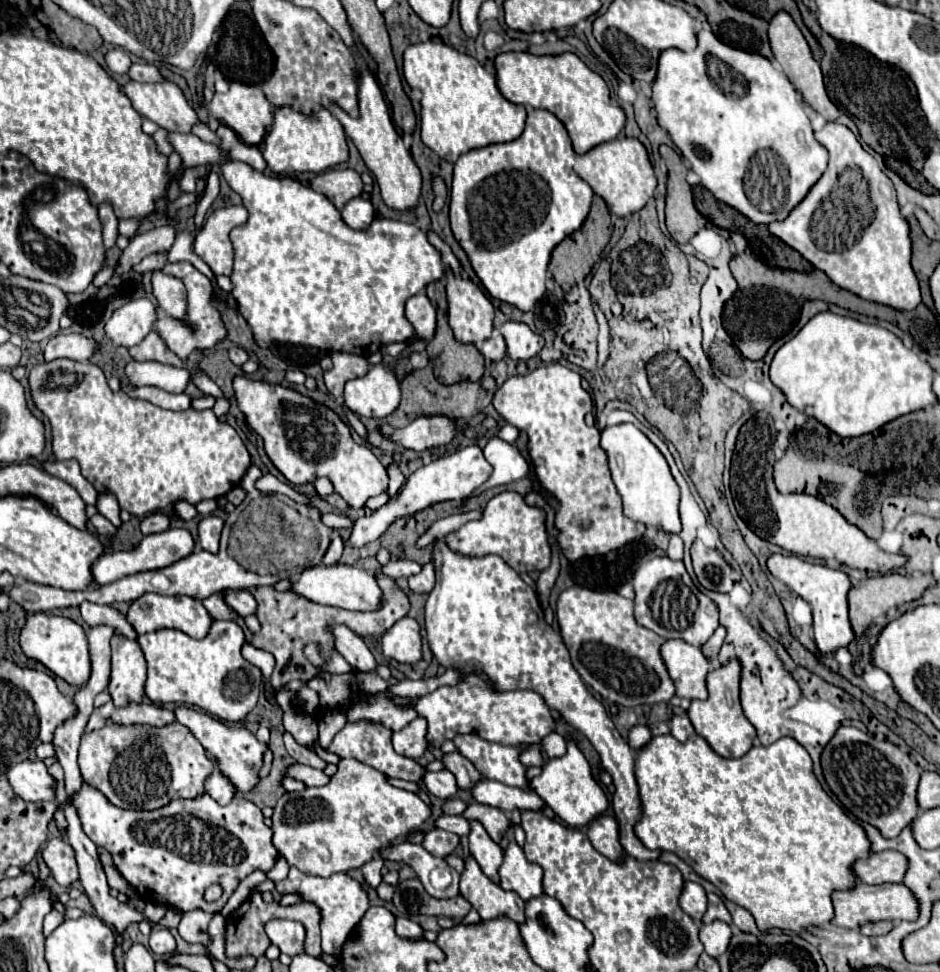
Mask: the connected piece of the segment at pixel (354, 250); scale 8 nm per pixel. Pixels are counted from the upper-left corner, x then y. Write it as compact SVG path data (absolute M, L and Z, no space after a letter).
M168 132L168 142L180 154L184 168L218 164L228 186L242 196L250 212L246 224L230 232L236 254L230 280L234 284L232 296L238 304L238 312L246 318L260 348L268 348L268 344L300 344L368 358L386 344L414 338L414 326L406 320L404 304L410 296L426 290L430 282L440 280L444 274L438 250L416 224L376 218L370 228L352 230L326 196L294 178L268 176L246 162L230 160L216 144L202 142L194 134Z

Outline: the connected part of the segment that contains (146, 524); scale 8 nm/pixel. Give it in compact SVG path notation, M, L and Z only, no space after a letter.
M156 512L156 514L148 514L142 522L140 522L140 530L142 534L156 534L156 532L164 532L170 526L170 520L166 514Z

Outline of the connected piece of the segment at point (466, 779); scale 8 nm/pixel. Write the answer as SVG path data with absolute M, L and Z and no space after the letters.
M460 752L444 754L442 764L456 776L456 780L458 780L458 788L470 790L470 788L482 778L482 774L474 768L474 764L470 764L470 760L466 760Z

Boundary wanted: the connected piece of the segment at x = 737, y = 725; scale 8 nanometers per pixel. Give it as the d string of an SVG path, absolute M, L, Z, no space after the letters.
M728 660L728 664L708 672L708 680L706 680L708 698L704 702L692 700L688 708L688 716L694 730L700 736L704 736L712 746L712 750L724 758L744 756L754 746L754 738L756 738L756 730L744 716L740 706L740 674L742 674L742 666L738 664L738 660Z

